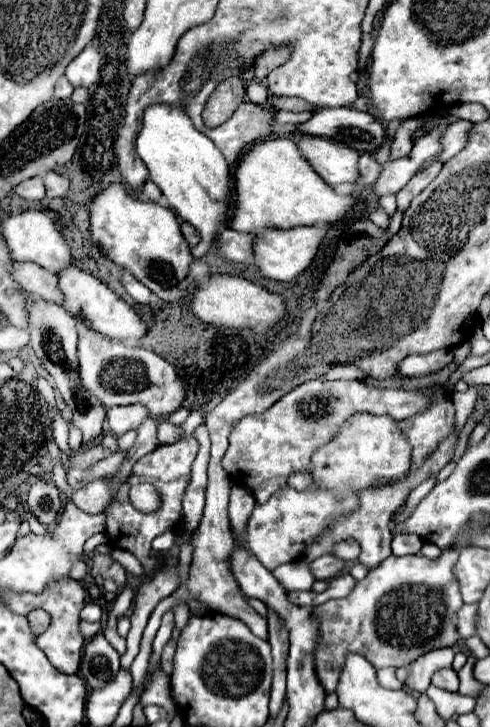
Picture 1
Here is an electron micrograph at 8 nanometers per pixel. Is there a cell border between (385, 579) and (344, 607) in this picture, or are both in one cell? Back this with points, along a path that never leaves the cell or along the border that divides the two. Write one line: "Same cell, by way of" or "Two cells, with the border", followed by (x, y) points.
Same cell, by way of (369, 598)

